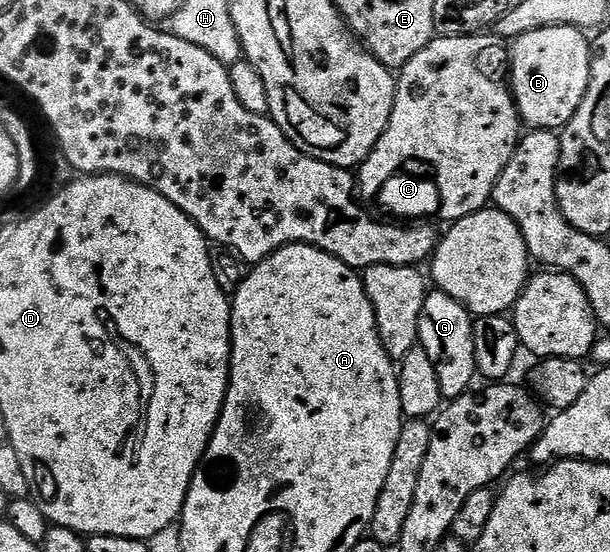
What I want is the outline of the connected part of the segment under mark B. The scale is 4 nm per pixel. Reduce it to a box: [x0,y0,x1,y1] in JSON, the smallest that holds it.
[509,27,592,129]

